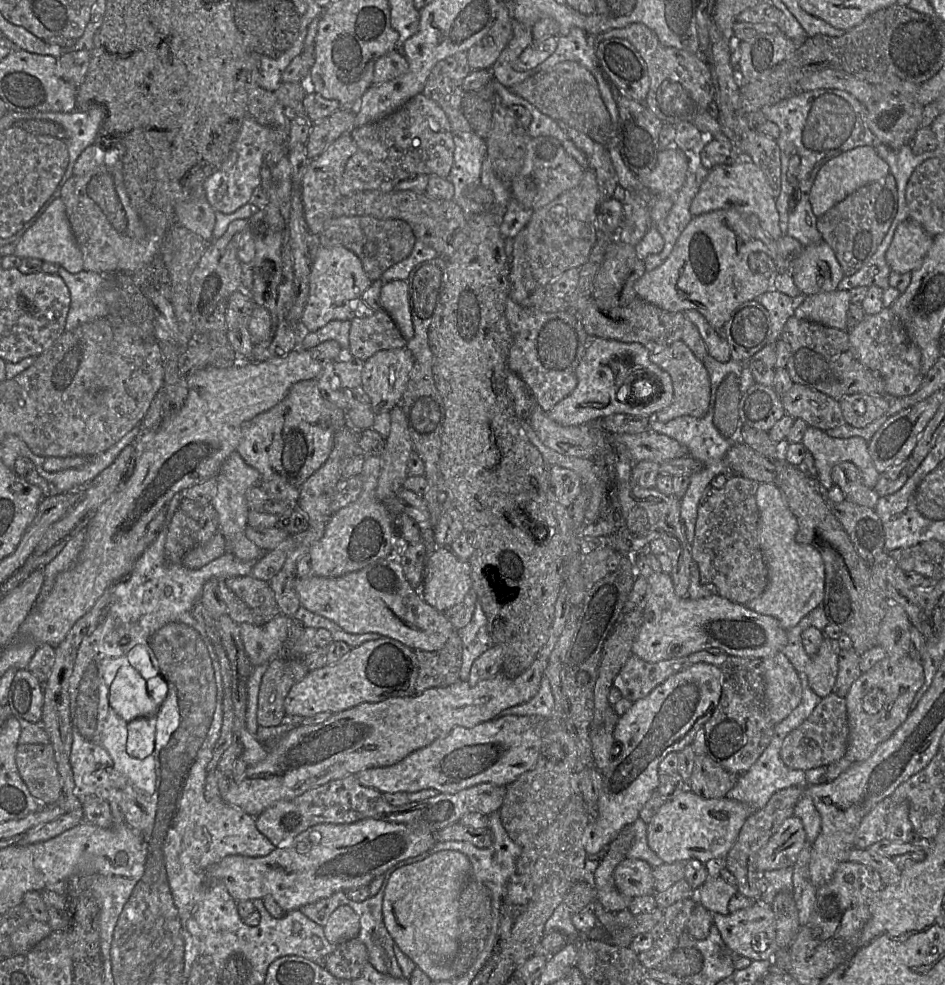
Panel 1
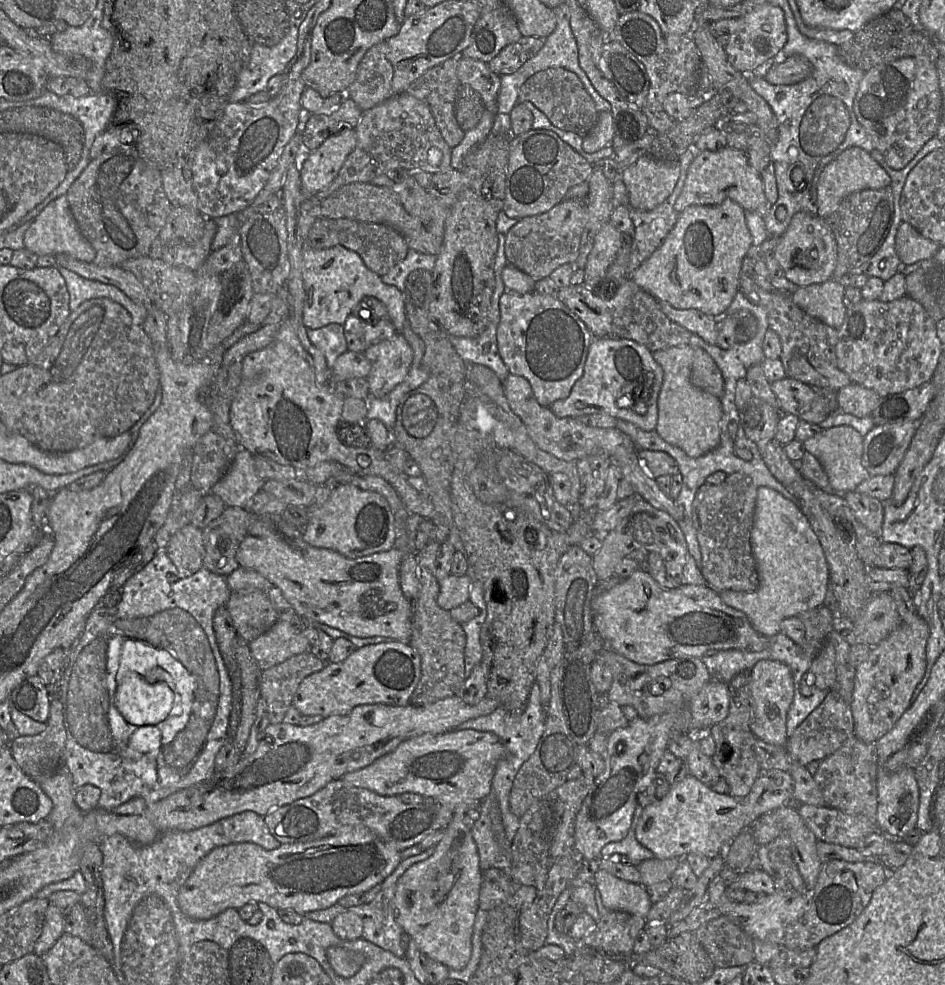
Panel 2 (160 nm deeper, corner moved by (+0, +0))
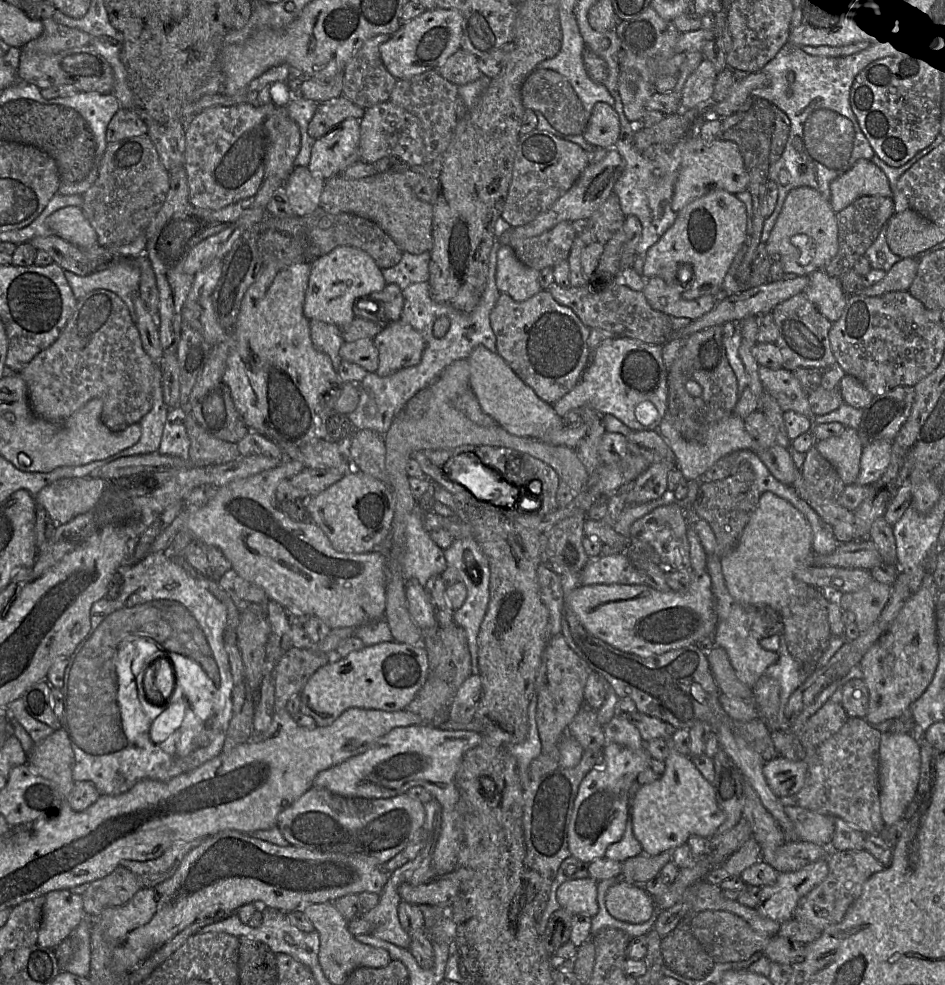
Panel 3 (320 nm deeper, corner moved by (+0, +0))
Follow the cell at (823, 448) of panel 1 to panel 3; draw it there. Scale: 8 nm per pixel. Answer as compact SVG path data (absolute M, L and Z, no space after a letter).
M845 427L839 436L817 441L814 447L831 463L845 485L855 483L863 449L857 431Z

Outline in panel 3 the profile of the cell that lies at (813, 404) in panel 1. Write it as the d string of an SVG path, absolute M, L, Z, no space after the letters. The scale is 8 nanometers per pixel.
M759 367L758 374L765 391L777 401L784 413L793 411L809 418L814 417L802 386L792 372L784 368L775 371Z

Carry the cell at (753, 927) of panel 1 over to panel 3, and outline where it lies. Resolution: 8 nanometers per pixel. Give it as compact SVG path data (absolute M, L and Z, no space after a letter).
M827 858L797 871L779 873L773 886L760 887L761 898L756 911L779 923L790 920L800 898L822 882L827 874Z

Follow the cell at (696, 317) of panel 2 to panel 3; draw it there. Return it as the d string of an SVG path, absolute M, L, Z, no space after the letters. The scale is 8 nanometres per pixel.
M654 276L646 279L642 290L649 305L668 316L695 320L711 311L718 301L718 297L706 295L694 300L685 300L681 294L684 288L679 282L668 285L666 282Z

